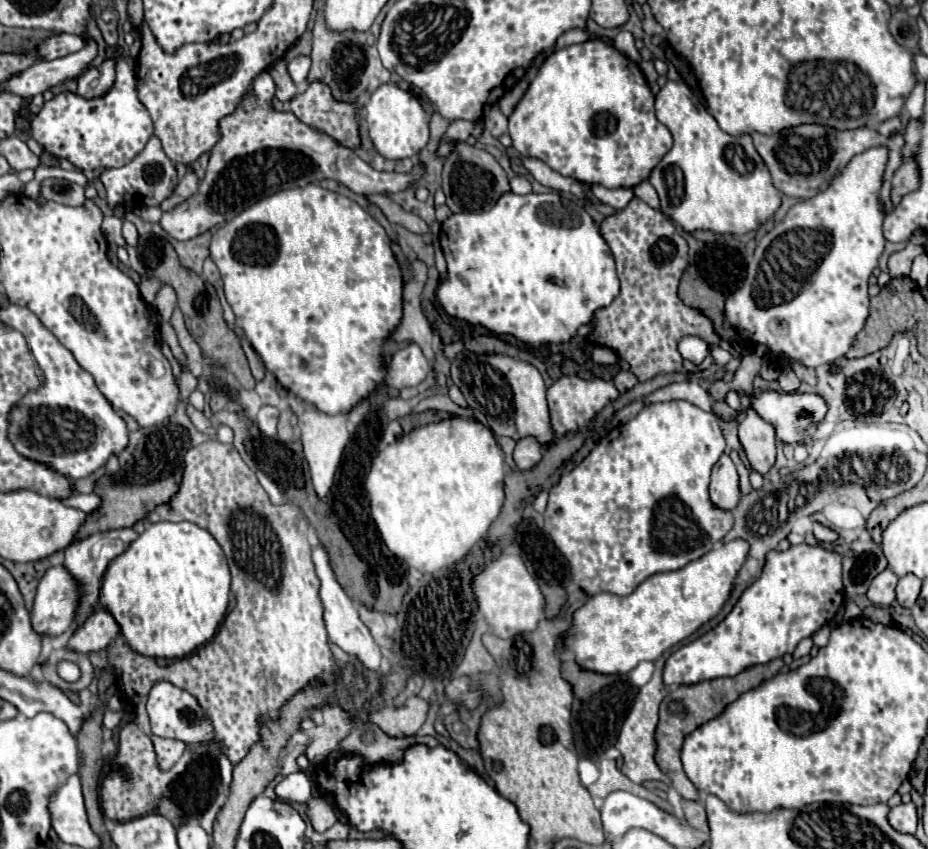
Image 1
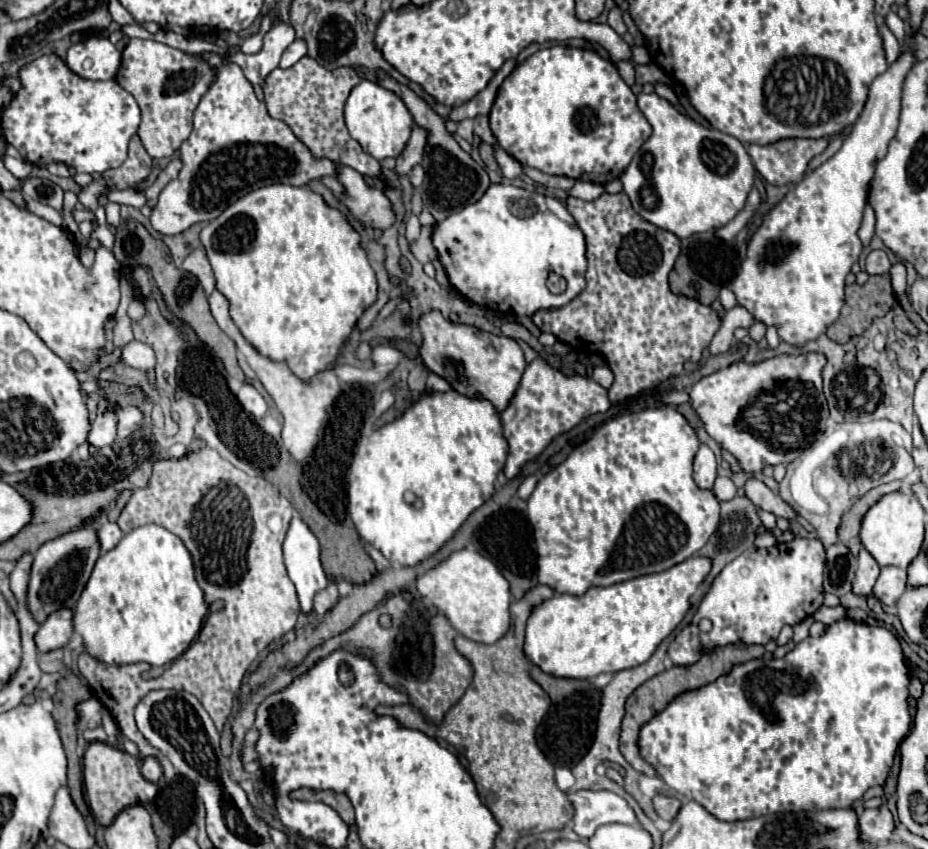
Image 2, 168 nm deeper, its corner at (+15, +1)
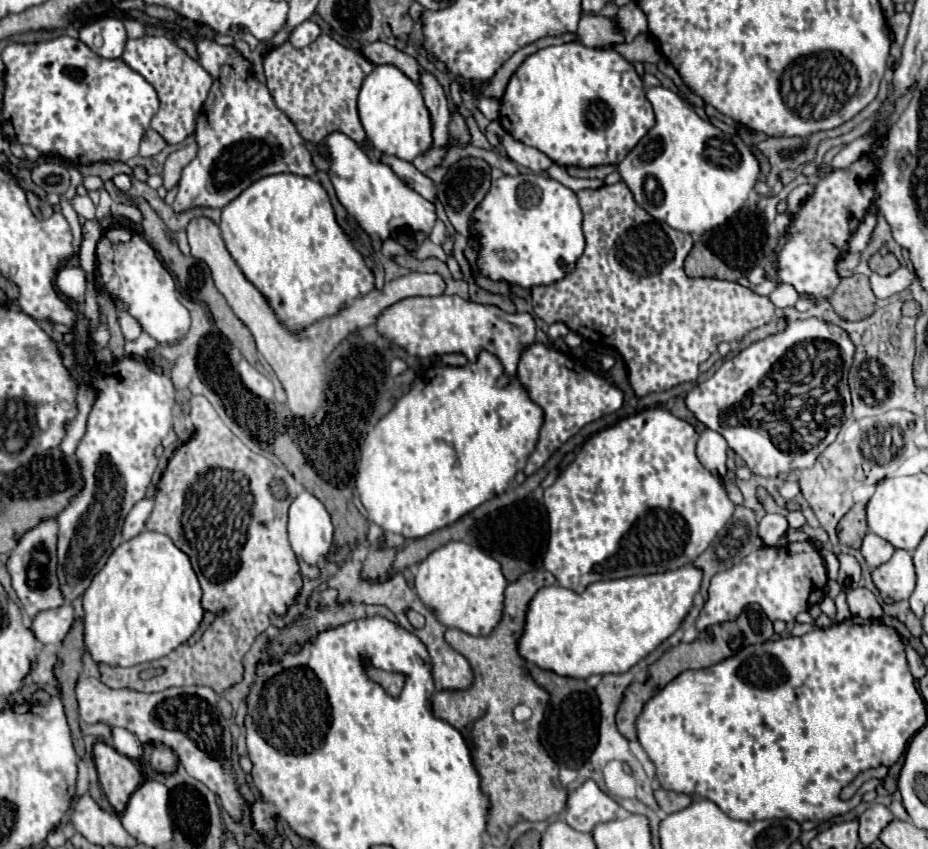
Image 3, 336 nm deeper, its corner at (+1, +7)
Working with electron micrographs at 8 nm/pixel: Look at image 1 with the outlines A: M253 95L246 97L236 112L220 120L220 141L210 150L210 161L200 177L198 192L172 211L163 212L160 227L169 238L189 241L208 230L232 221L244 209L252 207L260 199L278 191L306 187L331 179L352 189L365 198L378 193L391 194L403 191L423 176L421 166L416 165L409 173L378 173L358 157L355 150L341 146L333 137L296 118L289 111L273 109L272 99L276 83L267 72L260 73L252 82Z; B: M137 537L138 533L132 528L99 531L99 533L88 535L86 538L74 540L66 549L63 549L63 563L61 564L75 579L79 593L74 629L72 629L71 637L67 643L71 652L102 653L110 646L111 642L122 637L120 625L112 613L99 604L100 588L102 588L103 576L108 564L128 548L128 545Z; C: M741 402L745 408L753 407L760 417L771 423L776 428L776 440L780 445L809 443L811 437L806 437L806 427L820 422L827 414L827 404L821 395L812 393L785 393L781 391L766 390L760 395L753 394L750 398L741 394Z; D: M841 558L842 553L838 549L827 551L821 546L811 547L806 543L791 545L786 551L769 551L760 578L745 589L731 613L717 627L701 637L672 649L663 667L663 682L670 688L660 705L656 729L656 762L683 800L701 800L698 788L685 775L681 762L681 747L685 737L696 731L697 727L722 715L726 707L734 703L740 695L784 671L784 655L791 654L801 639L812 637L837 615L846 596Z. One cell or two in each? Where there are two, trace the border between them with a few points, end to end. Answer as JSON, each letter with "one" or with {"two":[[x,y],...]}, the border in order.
{"A":"one","B":{"two":[[99,604],[80,626],[74,628]]},"C":"one","D":{"two":[[781,658],[750,666],[734,675],[670,687]]}}

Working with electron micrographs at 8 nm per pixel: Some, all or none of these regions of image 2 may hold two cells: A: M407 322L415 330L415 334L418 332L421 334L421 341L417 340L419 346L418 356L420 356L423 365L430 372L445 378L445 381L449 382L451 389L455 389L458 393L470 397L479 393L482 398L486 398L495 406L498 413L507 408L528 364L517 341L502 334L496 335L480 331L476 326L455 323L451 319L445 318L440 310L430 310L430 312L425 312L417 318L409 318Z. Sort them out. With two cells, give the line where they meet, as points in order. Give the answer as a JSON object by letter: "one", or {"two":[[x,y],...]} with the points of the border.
{"A":"one"}

